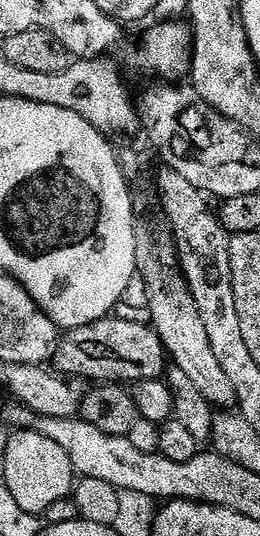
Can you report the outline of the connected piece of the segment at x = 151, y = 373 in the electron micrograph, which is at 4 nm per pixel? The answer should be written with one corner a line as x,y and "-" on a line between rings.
106,317
91,325
70,327
57,340
57,348
53,351
51,367
62,377
74,375
77,379
94,379
97,385
136,385
148,379
161,379
167,371
165,346
157,332
148,322
136,323
133,319
113,319

